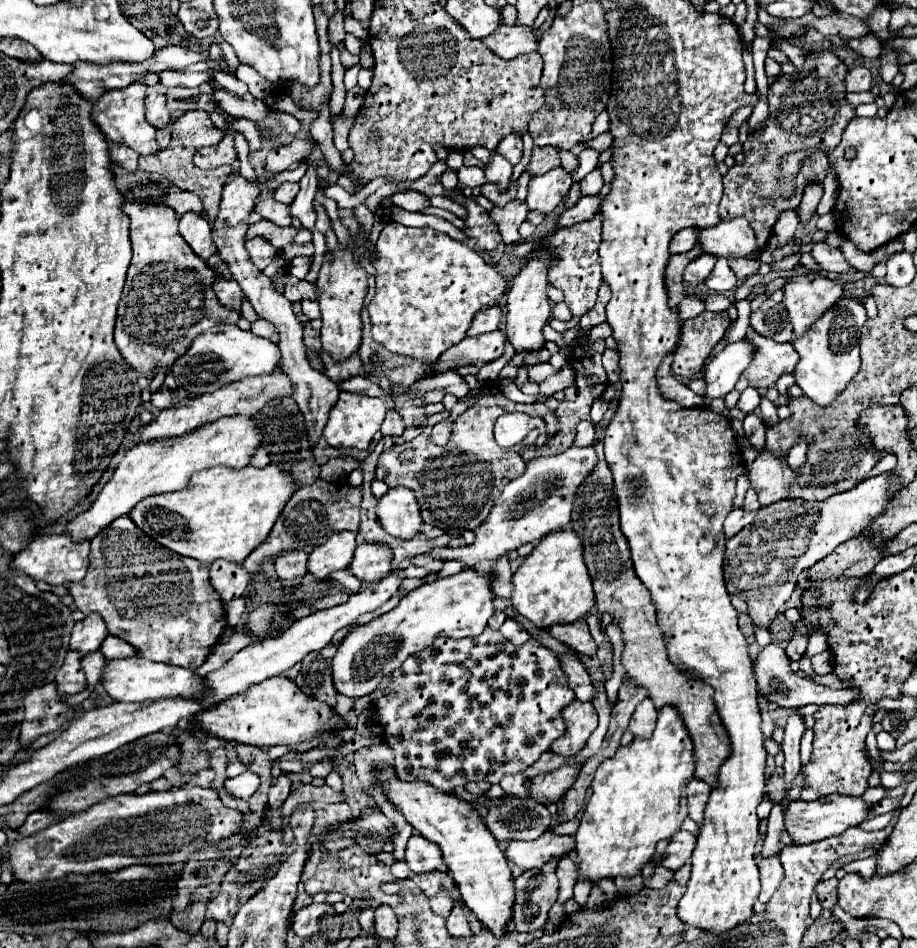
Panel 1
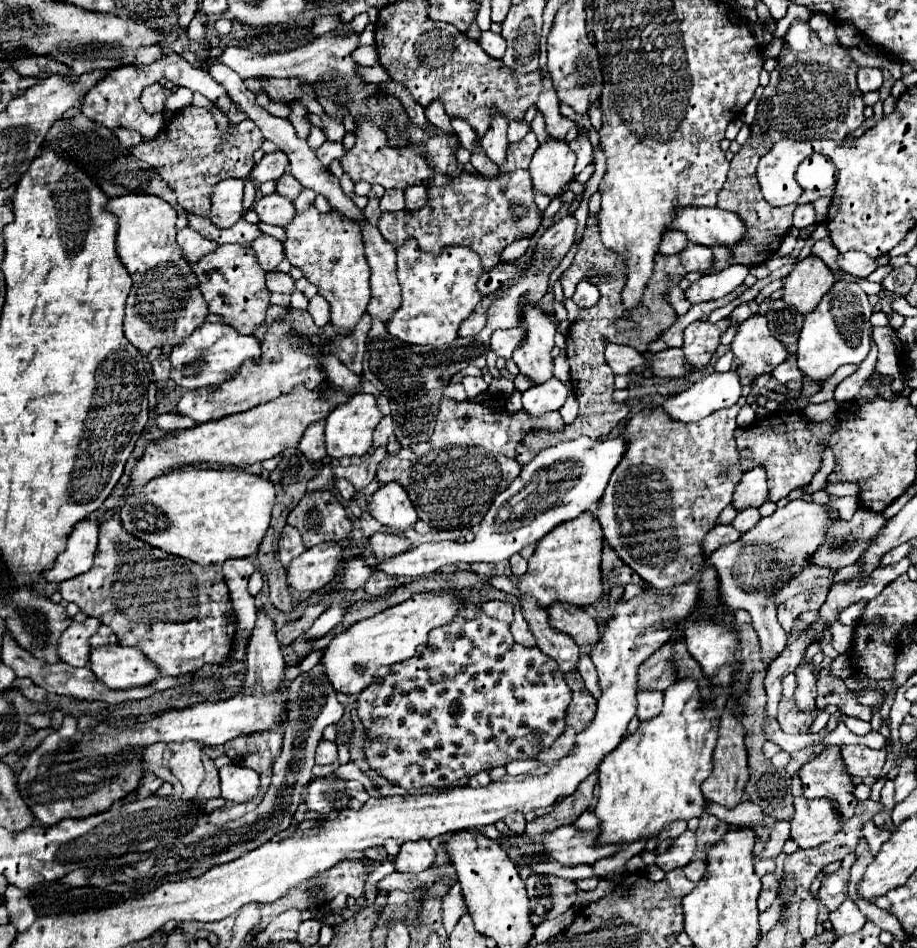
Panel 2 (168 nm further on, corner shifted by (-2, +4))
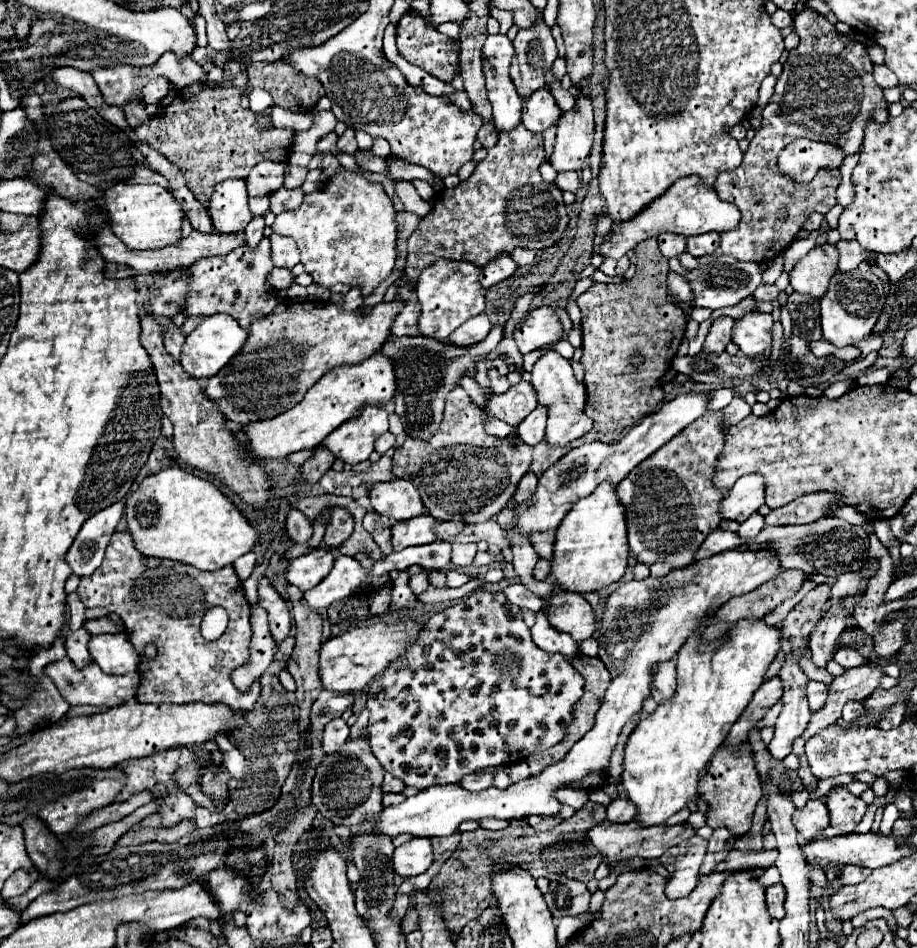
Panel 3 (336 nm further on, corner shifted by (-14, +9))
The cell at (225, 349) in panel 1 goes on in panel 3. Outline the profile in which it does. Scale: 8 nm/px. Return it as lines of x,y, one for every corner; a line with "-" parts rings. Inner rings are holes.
213,314
213,316
203,318
197,324
197,328
187,336
179,360
193,378
197,380
211,378
239,352
245,340
247,340
247,332
235,322
235,318
231,318
229,314

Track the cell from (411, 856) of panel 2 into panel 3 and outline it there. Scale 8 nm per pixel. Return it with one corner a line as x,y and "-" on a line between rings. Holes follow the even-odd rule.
413,838
411,842
395,848
393,868
401,878
411,878
423,874
433,862
431,840
429,838

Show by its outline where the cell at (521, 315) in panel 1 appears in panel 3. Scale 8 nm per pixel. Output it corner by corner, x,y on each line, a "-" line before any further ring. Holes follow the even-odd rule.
549,350
543,358
537,360
531,374
533,374
531,384
537,392
537,404
547,410
547,434
545,434
547,444
551,448
559,448
567,446
577,438
583,438
593,428
593,420
585,416
585,402
587,402
585,384
575,380
571,362
565,360
555,350

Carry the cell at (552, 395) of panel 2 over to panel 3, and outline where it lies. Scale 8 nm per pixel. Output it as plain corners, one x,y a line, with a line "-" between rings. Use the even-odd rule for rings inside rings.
537,406
521,424
519,424
519,438
529,444
529,446
535,446
543,440
545,436
545,422
547,422
547,412
541,410
541,406

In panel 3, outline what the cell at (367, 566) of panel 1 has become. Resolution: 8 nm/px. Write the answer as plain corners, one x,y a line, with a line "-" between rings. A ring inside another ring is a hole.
421,514
403,522
395,522
391,532
393,532
393,548
395,550
405,550
409,546
423,546
431,544
437,540
435,536
435,526
439,520
435,520
431,514

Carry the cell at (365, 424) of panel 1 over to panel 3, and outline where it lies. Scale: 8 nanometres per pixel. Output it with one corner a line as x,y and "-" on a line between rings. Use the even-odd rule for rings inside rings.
365,406
359,418
353,418
351,422
345,422
343,426
335,428
321,442
321,446
327,448
335,458
353,466
369,458
375,440
387,430
389,430
387,412
379,406

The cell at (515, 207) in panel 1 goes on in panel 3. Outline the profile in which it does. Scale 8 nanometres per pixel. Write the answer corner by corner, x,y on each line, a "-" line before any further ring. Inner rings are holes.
513,250
509,256
513,258
513,262
517,266
529,266
535,260
535,254
537,252
533,252
533,250

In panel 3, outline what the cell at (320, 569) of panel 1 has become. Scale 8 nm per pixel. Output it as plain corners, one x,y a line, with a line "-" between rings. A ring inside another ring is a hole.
327,548
313,550
313,552
289,562
289,566
285,570
285,580
303,592
311,590
331,572
333,560
335,560
335,556
331,554
331,550
327,550

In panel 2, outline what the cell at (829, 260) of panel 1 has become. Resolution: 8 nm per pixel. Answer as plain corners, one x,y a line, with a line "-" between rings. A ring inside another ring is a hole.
851,251
851,253
841,253
837,257
837,265
841,271
851,273
855,277
867,277
869,273
873,273
877,269
875,259
871,259
869,255
863,255
859,251

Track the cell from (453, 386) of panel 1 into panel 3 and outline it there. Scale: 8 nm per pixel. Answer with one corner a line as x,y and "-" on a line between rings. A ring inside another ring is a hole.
491,368
491,370
489,370
489,378
491,378
491,388
493,388
493,392
495,392
495,394
503,394
503,392
507,392
507,390
511,388
511,384
509,384
507,376
499,374
495,368

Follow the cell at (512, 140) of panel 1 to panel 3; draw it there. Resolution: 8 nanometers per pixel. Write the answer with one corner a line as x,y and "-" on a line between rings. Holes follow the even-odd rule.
537,90
523,106
521,124
531,132
543,132
561,116
561,108
549,90

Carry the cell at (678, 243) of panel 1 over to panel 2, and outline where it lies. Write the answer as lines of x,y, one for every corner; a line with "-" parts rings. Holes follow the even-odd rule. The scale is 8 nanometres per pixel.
667,231
661,239
661,245
659,245
659,253
663,255
673,255
673,253
681,253
685,247
687,247
689,239
683,231

